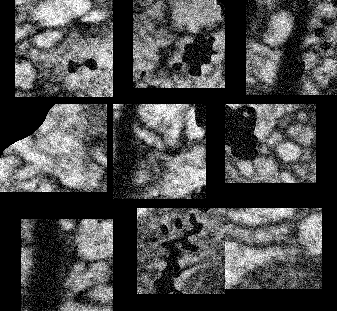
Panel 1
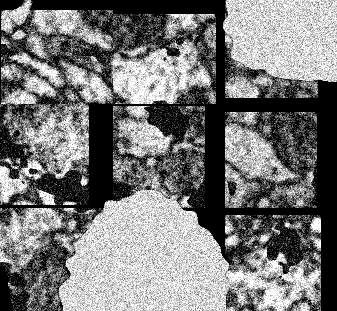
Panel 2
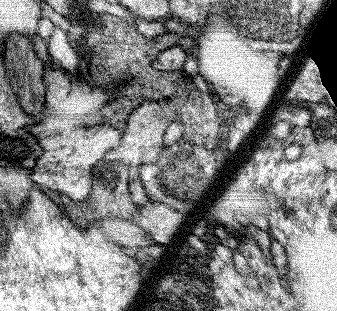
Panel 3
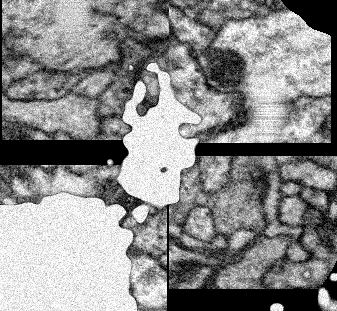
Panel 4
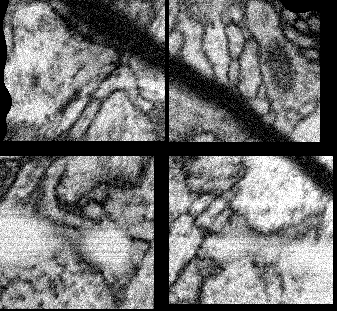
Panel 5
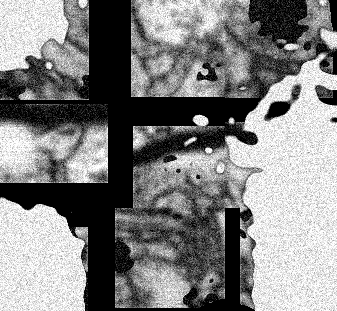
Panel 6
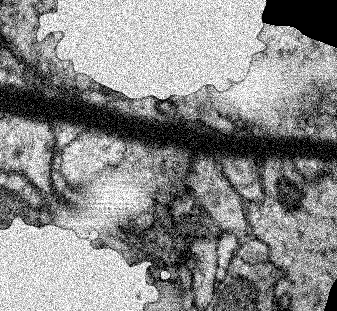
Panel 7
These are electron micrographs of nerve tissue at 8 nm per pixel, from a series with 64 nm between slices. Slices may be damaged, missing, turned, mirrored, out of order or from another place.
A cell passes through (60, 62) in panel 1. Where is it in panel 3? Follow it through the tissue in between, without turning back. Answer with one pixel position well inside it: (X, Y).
(120, 50)

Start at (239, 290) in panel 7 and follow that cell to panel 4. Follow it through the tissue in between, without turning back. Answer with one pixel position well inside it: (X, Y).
(309, 124)

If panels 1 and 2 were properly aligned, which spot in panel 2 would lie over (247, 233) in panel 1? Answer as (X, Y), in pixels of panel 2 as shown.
(60, 48)

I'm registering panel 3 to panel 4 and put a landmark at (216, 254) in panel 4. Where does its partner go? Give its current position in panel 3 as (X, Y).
(186, 39)

